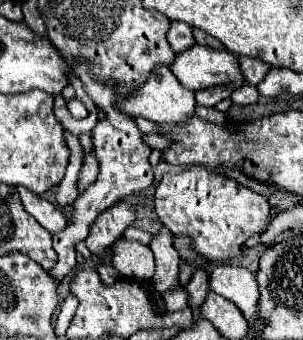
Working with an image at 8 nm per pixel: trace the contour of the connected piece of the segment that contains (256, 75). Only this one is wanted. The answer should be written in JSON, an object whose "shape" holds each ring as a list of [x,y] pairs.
{"shape":[[[239,57],[239,65],[241,65],[243,75],[247,77],[247,81],[251,85],[257,85],[269,73],[269,69],[271,69],[265,61],[259,61],[255,57]]]}

